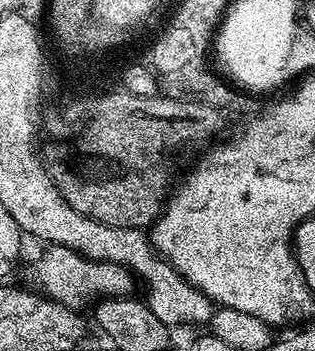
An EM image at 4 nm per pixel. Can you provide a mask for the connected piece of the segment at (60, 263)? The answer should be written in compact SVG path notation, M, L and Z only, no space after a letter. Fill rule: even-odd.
M51 245L38 257L34 265L34 281L37 292L44 297L59 301L70 309L85 310L85 305L99 299L128 297L135 292L136 278L130 270L111 261L90 261L84 255L63 245ZM90 301L90 302L89 302Z

